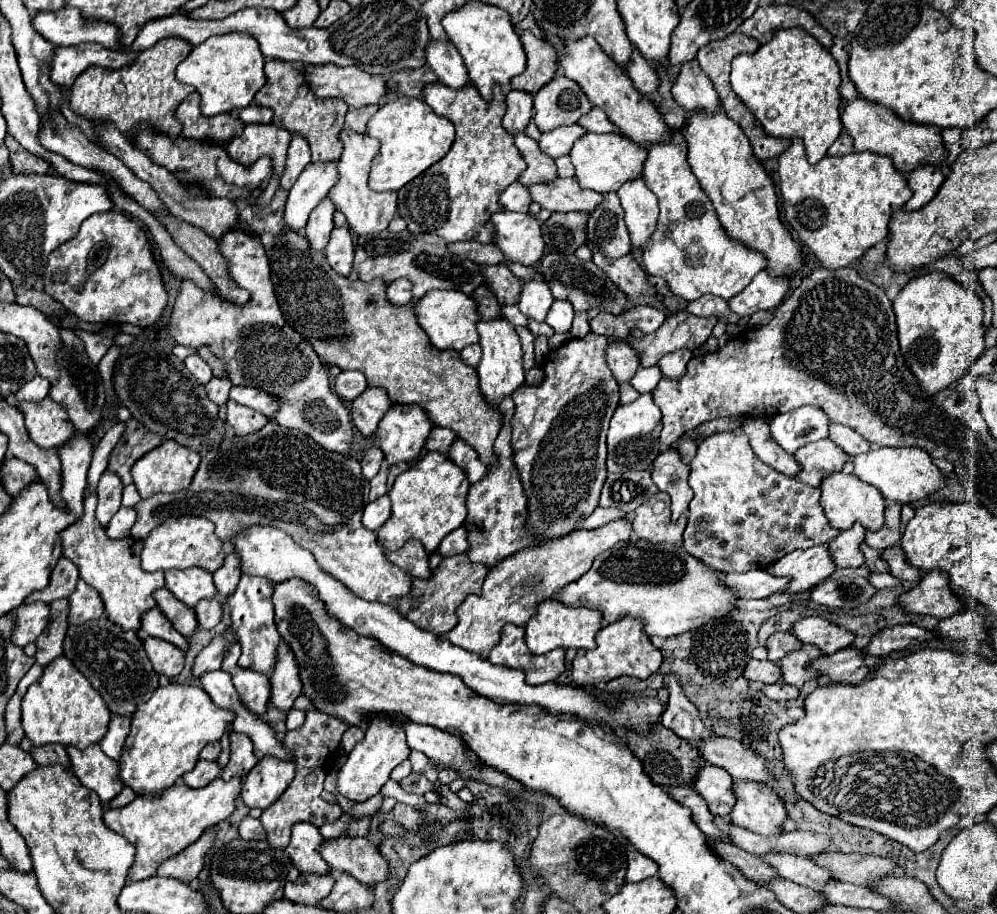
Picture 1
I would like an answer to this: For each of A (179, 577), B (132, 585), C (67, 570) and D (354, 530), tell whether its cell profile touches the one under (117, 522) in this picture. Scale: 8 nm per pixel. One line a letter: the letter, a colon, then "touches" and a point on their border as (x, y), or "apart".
A: apart
B: touches (114, 539)
C: apart
D: touches (135, 520)

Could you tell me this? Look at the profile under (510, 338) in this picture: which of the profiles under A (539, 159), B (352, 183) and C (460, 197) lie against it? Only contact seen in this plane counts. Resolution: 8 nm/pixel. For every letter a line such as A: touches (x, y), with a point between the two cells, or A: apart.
A: apart
B: apart
C: apart

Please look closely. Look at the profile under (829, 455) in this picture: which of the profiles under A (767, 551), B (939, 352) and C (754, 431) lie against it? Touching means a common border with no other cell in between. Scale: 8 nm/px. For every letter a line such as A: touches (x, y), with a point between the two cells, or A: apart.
A: touches (805, 483)
B: apart
C: touches (798, 465)

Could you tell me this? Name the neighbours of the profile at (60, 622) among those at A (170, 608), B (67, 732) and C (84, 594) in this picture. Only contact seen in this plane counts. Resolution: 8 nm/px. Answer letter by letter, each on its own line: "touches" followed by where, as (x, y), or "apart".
A: apart
B: touches (54, 659)
C: touches (68, 612)

